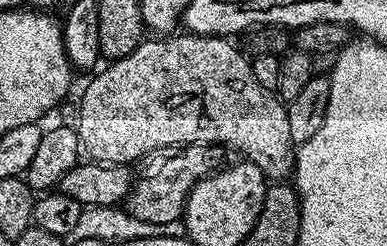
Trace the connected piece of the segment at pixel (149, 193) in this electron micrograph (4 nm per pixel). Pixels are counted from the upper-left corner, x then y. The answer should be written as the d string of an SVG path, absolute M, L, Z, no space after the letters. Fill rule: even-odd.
M197 143L185 145L169 153L157 151L151 154L143 162L144 170L138 173L132 182L132 190L128 192L126 198L128 213L134 215L134 219L142 219L155 225L181 220L190 191L202 179L225 168L224 153L226 154L226 149L223 145Z

